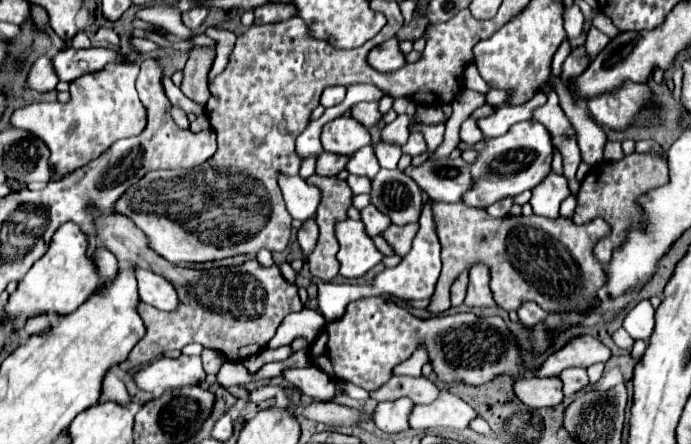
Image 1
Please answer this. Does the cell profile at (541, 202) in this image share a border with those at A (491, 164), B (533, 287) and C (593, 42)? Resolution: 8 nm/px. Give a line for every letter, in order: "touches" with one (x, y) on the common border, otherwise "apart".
A: touches (542, 179)
B: touches (546, 217)
C: apart

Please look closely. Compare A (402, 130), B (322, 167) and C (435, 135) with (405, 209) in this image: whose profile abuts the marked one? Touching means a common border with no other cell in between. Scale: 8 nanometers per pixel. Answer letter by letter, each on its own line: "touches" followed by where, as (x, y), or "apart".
A: apart
B: apart
C: apart

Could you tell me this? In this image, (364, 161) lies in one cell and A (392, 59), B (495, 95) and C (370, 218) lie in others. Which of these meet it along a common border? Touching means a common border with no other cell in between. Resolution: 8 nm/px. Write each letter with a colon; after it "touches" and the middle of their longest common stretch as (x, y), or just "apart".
A: apart
B: apart
C: apart

